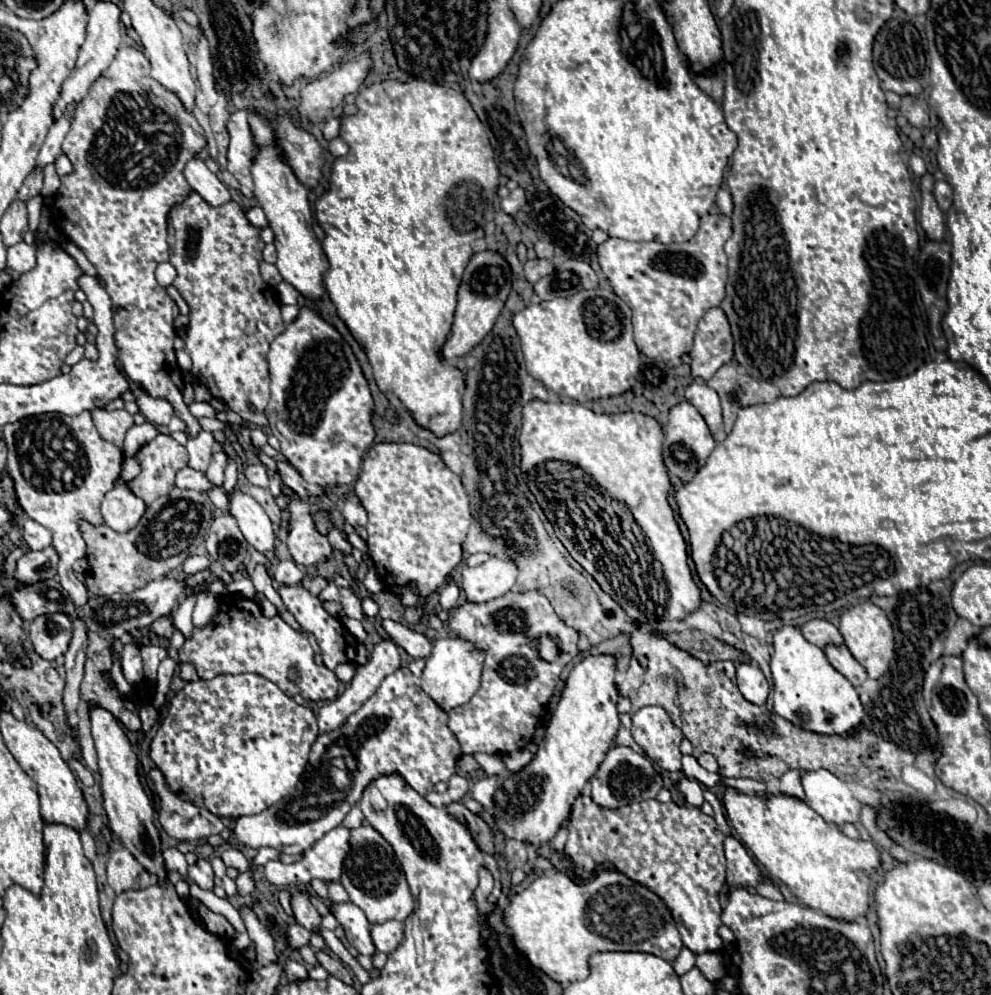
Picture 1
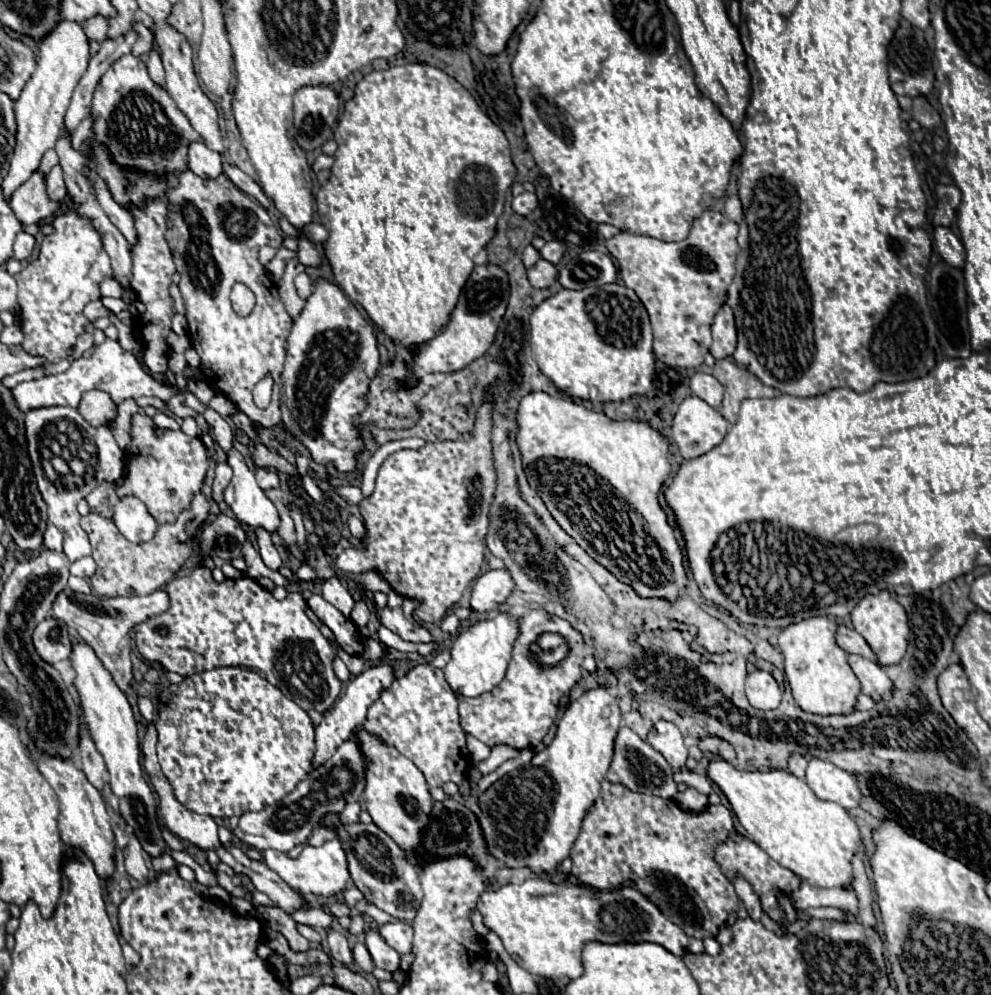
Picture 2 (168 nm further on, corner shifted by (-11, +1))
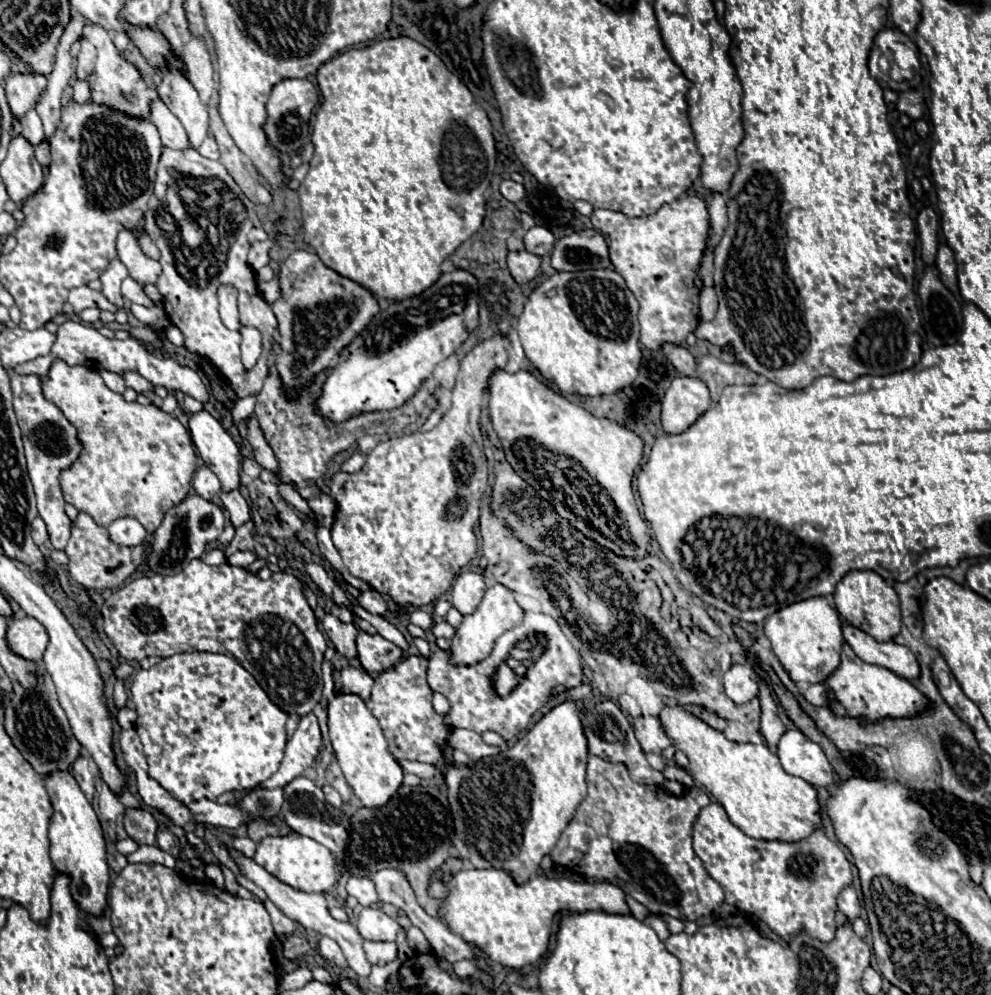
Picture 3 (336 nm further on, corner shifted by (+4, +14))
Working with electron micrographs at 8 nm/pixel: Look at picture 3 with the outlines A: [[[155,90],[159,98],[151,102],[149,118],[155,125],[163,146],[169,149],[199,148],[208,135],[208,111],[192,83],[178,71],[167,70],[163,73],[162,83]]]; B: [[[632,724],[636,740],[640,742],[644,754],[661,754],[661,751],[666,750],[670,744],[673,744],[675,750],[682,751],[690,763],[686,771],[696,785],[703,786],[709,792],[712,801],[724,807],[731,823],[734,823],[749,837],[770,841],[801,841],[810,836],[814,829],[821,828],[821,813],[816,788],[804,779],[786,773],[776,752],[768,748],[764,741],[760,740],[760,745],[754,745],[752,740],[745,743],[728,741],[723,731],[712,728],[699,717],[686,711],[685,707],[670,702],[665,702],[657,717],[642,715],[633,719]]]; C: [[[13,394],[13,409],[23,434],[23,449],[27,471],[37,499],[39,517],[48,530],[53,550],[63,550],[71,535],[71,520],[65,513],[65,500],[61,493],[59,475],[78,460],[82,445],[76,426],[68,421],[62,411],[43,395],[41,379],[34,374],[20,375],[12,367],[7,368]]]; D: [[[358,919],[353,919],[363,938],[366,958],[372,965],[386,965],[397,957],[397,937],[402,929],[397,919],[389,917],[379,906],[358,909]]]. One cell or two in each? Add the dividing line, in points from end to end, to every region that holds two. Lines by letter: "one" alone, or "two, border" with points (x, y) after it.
A: two, border (158, 98), (181, 123), (191, 147)
B: two, border (657, 717), (663, 732), (672, 743)
C: one
D: two, border (363, 940), (379, 940), (395, 941)

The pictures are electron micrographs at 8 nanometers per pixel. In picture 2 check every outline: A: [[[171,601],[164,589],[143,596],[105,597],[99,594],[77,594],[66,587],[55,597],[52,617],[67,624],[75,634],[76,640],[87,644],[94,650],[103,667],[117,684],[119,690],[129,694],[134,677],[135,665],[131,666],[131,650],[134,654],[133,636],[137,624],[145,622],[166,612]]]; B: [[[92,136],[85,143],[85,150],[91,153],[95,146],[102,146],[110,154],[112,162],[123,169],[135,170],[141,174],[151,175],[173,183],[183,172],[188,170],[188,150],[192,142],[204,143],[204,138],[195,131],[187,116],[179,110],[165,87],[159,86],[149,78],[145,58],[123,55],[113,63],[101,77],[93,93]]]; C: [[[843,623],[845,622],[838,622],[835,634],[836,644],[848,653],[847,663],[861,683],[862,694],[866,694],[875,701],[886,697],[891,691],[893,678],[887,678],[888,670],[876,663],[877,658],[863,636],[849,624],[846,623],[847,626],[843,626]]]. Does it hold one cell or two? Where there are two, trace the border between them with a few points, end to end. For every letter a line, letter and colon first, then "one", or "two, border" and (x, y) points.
A: one
B: one
C: two, border (848, 654), (857, 653), (875, 662)

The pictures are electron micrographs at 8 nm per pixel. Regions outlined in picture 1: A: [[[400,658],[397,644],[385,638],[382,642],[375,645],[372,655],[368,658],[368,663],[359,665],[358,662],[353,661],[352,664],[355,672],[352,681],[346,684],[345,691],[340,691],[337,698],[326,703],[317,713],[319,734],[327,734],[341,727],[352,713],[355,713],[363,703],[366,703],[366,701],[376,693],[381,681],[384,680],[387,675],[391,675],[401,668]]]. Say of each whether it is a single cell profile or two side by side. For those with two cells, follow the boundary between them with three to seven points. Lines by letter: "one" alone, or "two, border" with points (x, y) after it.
A: one

